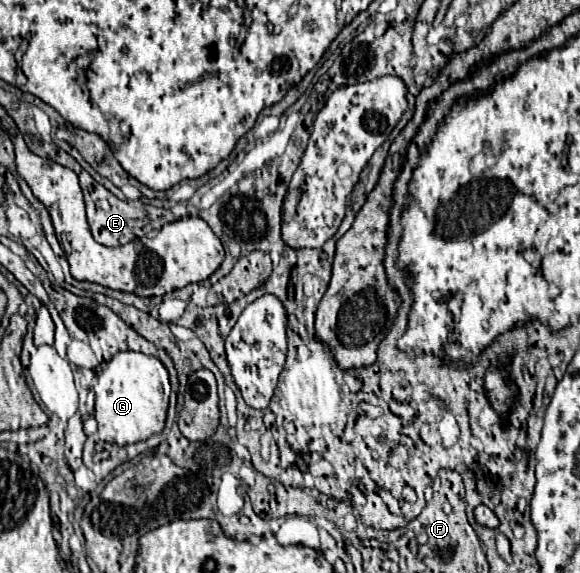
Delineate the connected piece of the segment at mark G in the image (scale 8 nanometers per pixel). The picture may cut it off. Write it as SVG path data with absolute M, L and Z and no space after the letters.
M119 352L107 362L95 386L94 417L99 424L99 438L111 444L125 446L159 434L165 428L170 393L169 373L160 360L155 356L147 356L139 352Z

